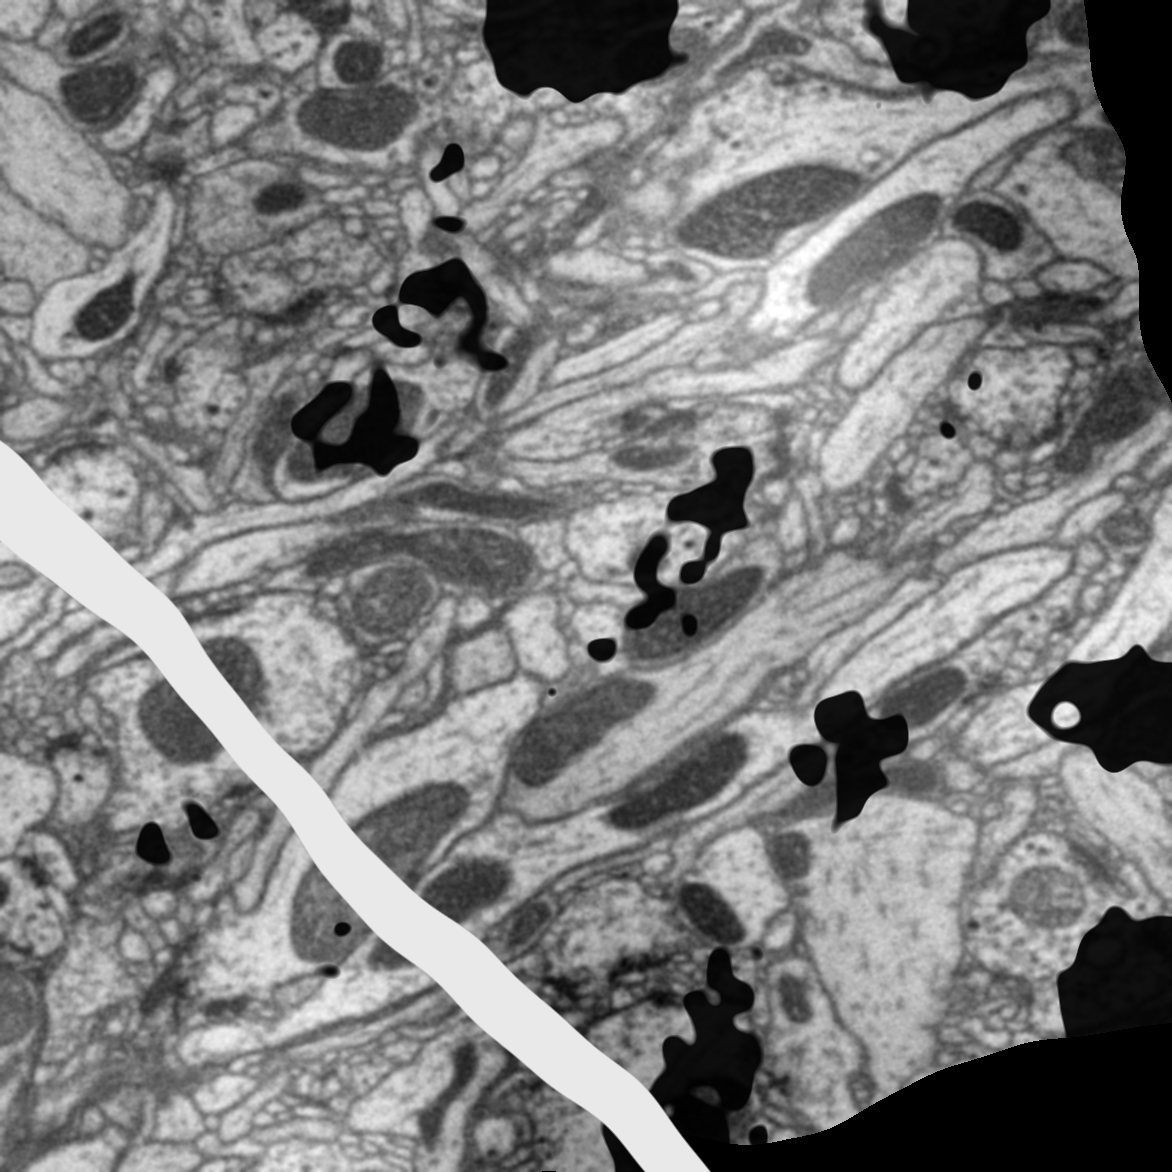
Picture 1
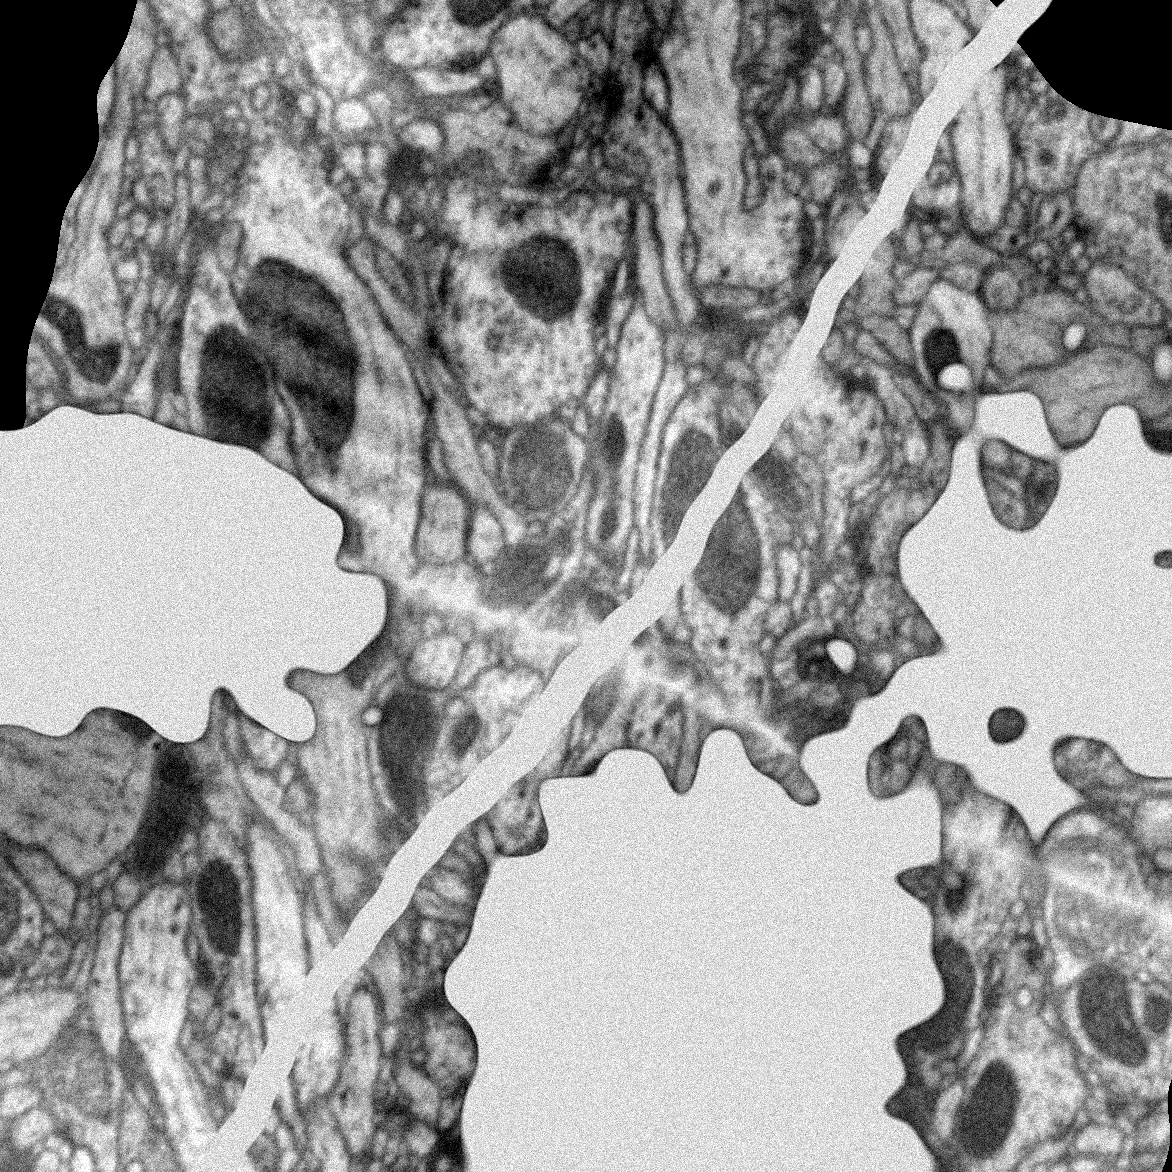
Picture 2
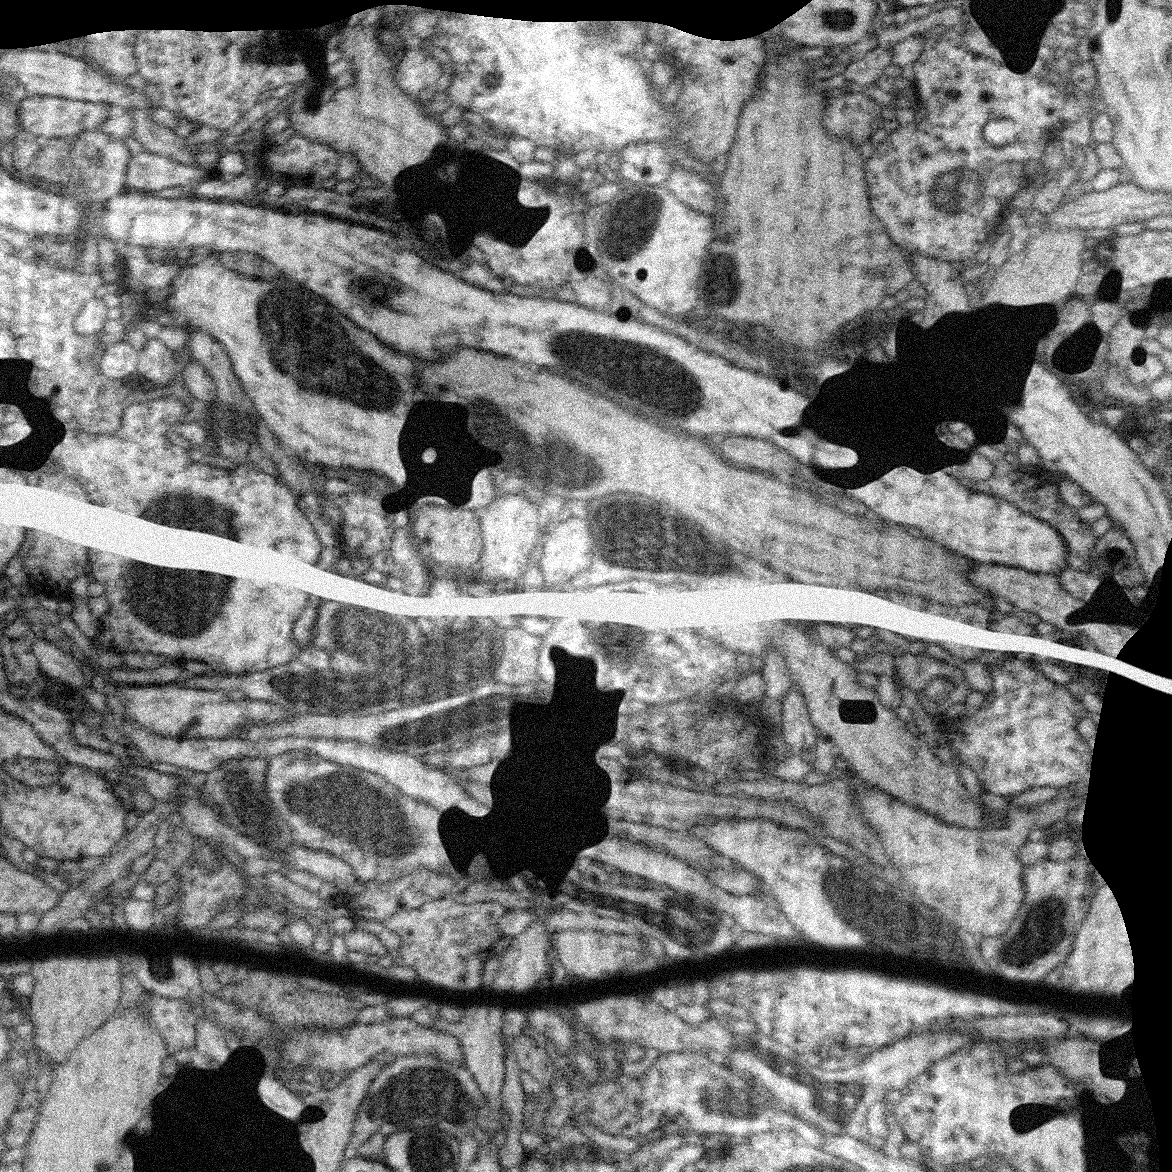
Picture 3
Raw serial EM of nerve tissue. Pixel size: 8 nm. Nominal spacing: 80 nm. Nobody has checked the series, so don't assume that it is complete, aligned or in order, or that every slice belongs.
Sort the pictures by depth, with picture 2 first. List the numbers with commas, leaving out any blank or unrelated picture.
2, 1, 3

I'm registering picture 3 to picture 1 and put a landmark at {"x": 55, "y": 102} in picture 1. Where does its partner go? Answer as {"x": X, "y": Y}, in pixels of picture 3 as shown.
{"x": 120, "y": 1160}

